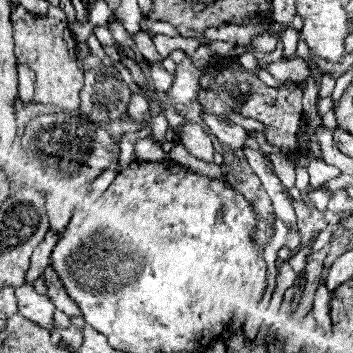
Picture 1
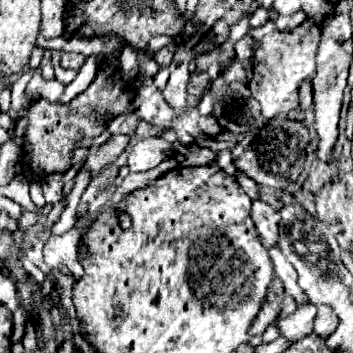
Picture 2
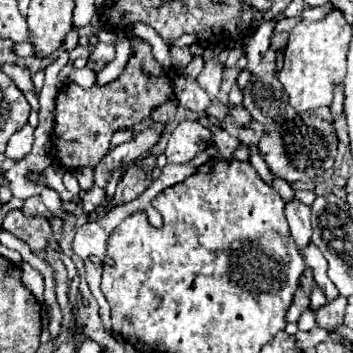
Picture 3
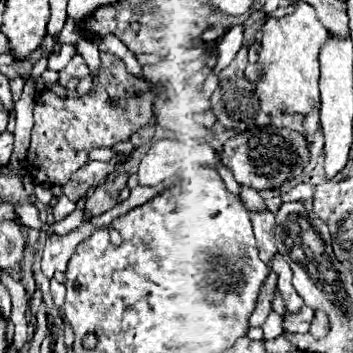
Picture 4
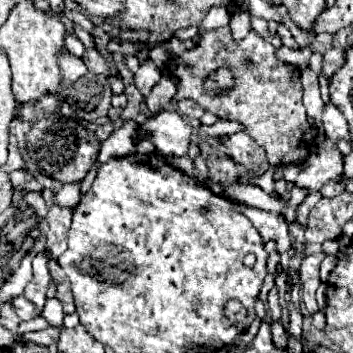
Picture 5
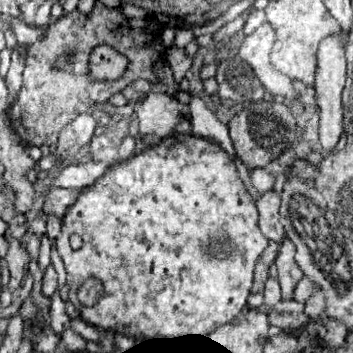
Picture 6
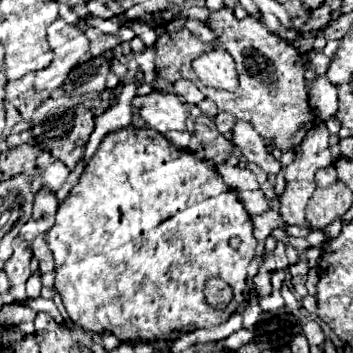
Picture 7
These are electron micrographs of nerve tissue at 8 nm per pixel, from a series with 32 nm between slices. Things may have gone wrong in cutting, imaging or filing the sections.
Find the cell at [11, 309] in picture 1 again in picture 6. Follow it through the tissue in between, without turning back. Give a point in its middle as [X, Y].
[316, 305]

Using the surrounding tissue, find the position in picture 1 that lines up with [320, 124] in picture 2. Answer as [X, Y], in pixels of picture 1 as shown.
[12, 127]

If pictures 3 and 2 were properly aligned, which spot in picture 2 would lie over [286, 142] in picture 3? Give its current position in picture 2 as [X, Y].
[258, 148]

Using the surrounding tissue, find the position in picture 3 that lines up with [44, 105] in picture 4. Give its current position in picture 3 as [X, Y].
[67, 93]

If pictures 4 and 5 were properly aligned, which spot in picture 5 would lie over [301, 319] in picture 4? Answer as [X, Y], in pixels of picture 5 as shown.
[27, 307]

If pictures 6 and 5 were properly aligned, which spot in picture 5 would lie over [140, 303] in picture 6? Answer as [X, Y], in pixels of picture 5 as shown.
[184, 322]

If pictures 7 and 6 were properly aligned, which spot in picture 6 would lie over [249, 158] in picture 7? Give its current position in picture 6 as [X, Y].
[72, 153]

